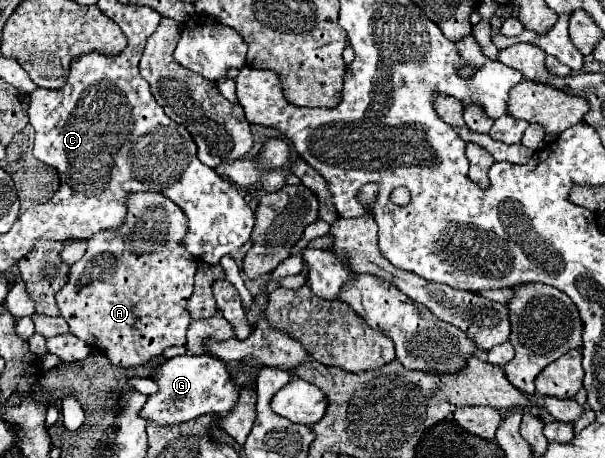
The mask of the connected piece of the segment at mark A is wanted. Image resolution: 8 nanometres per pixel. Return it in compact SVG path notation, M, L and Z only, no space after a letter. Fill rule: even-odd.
M130 192L126 196L126 208L128 208L128 216L126 216L126 222L120 224L118 228L112 228L112 230L100 230L96 232L90 240L88 240L88 250L86 254L70 268L70 280L68 284L56 294L56 300L58 300L58 308L62 312L62 318L68 322L70 326L70 332L76 334L80 340L84 340L90 348L96 348L100 350L114 366L124 366L124 368L130 368L130 366L140 366L140 364L146 364L148 360L152 360L154 356L160 356L164 348L170 348L170 346L184 346L186 344L186 330L190 326L190 314L186 312L186 302L192 294L192 284L194 284L194 274L196 274L196 268L198 268L198 262L186 252L186 248L180 246L180 240L182 236L186 236L186 216L184 212L172 202L168 200L166 196L162 196L160 192Z

